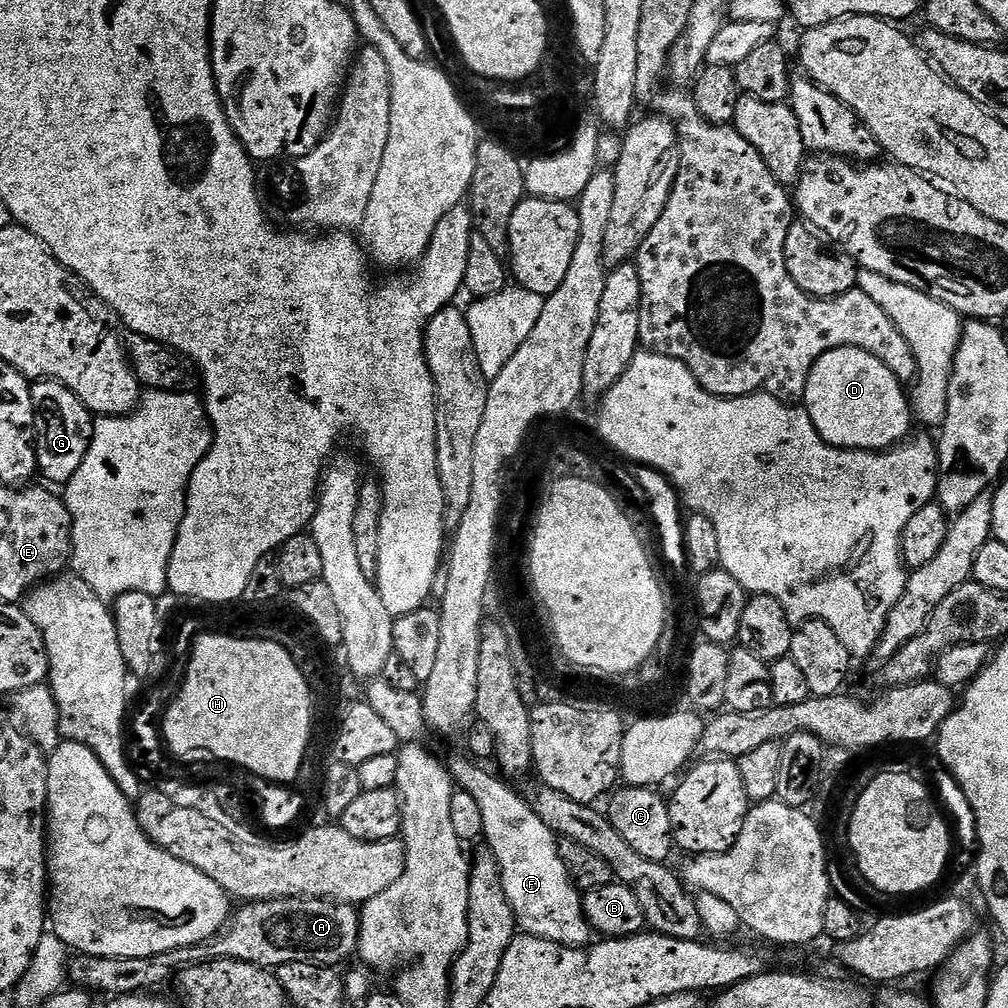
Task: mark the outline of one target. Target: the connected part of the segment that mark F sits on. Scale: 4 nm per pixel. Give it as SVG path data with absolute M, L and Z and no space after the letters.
M471 755L456 756L447 761L448 770L452 774L455 787L469 792L478 802L478 808L482 810L482 826L484 827L483 839L488 840L487 848L495 857L500 866L500 877L506 890L506 896L512 909L516 911L516 922L521 933L546 938L550 942L565 944L567 948L587 948L593 943L594 933L584 916L584 901L581 889L569 876L566 866L560 857L560 846L555 832L530 810L530 806L524 800L519 791L515 792L508 783L499 775L491 776L486 767L481 766Z

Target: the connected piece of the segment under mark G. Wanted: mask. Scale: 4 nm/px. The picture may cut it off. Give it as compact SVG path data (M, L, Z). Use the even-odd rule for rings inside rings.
M38 380L32 384L32 405L36 411L36 467L39 475L44 475L49 485L67 485L90 450L93 413L56 380Z

